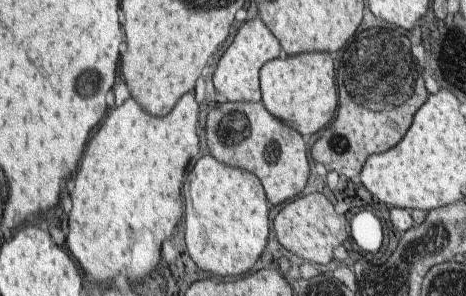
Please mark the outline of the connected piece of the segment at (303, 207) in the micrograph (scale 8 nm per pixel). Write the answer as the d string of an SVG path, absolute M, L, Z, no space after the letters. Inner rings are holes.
M321 193L303 195L295 201L287 203L274 220L274 230L277 239L287 251L307 259L311 263L326 265L333 257L333 249L347 239L349 223L347 215L333 209L331 201L327 205L327 197ZM329 207L329 209L327 209Z

